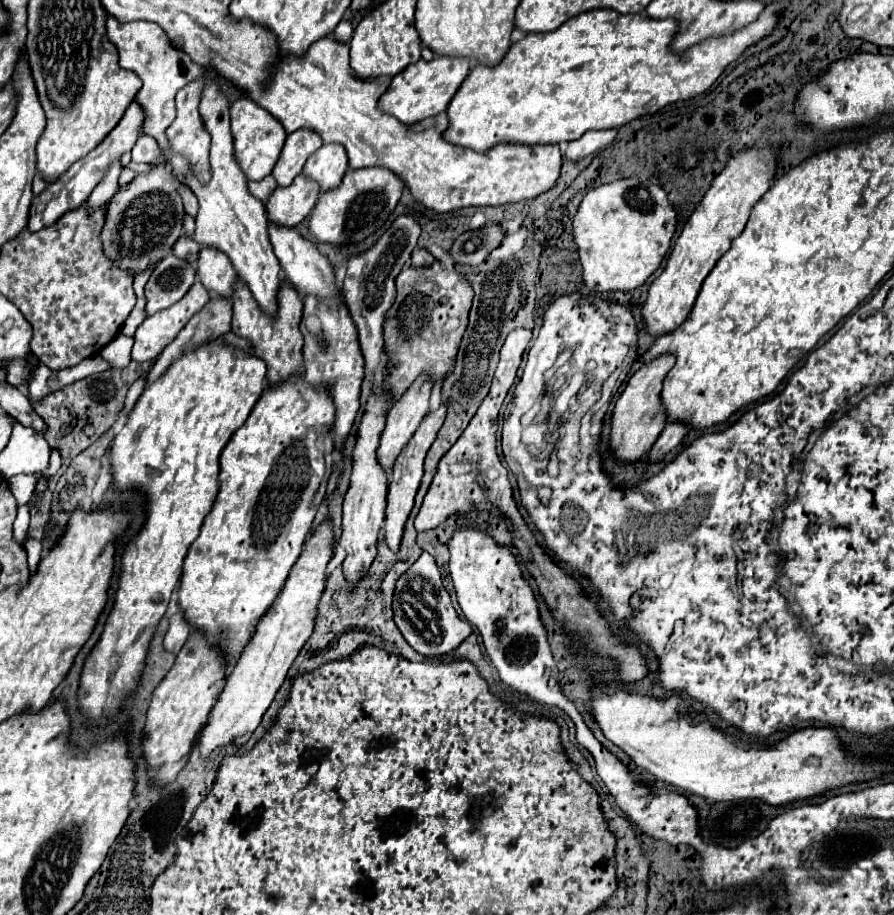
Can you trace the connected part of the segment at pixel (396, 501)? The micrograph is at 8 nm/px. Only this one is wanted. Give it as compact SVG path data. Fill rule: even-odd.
M442 403L436 411L430 411L420 427L416 429L416 433L412 435L412 439L408 441L408 445L400 451L396 463L394 463L394 473L392 473L392 479L390 479L390 489L388 489L388 507L386 507L386 523L384 523L384 531L386 531L386 543L392 551L398 551L400 547L400 539L402 539L402 531L404 531L404 523L412 511L412 505L414 505L414 495L418 491L418 485L420 485L420 479L422 479L422 465L424 465L424 457L430 449L430 445L434 443L442 423L444 423L444 417L446 417L446 403Z

